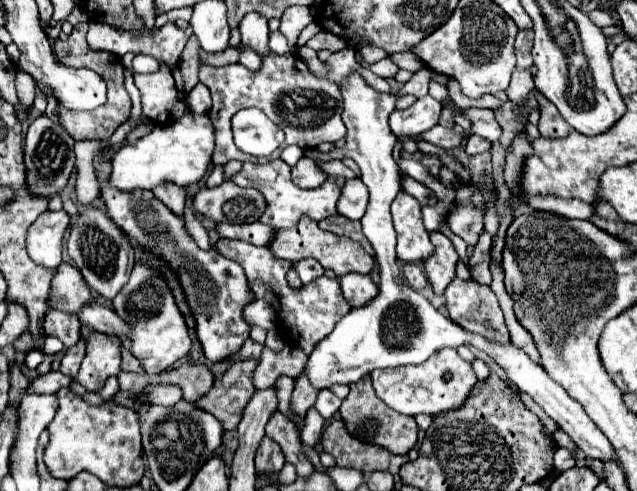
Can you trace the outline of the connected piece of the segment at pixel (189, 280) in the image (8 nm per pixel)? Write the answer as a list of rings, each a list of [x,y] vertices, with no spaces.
[[[99,151],[93,157],[93,165],[97,169],[97,179],[101,183],[101,197],[105,199],[105,207],[109,217],[133,239],[137,239],[145,249],[159,253],[177,271],[183,291],[187,295],[189,307],[197,321],[197,335],[203,345],[205,357],[211,363],[223,361],[237,353],[245,339],[249,337],[249,327],[241,317],[243,307],[253,299],[247,287],[247,279],[243,269],[221,255],[215,249],[201,251],[191,235],[183,227],[183,217],[175,217],[163,203],[159,203],[153,193],[151,195],[133,195],[123,193],[115,187],[109,187],[107,177],[111,173],[109,161],[105,161]]]

